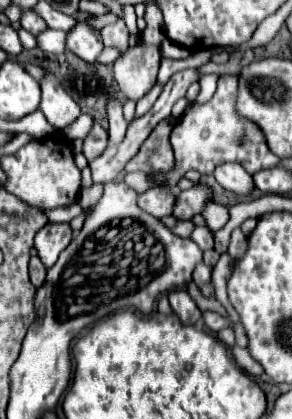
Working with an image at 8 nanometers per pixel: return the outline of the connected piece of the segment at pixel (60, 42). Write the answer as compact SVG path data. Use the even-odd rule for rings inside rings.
M46 28L44 32L40 32L36 36L38 40L38 48L46 54L64 54L66 52L66 32L64 30L54 30L54 28Z

